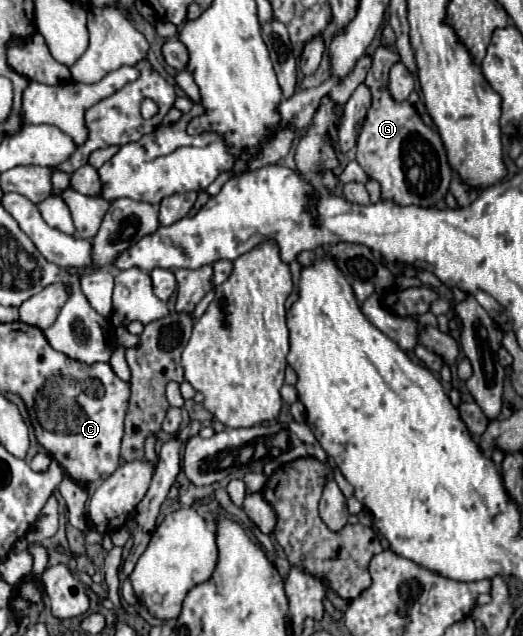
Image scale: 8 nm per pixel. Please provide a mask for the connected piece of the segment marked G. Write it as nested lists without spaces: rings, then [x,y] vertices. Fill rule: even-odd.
[[[384,45],[372,53],[372,67],[364,81],[372,93],[372,105],[366,115],[366,123],[362,125],[364,129],[358,135],[356,161],[364,167],[370,179],[376,179],[382,185],[382,199],[394,199],[400,205],[434,207],[448,191],[452,167],[440,135],[422,123],[414,105],[408,101],[398,103],[390,95],[388,73],[398,61],[398,51]]]

